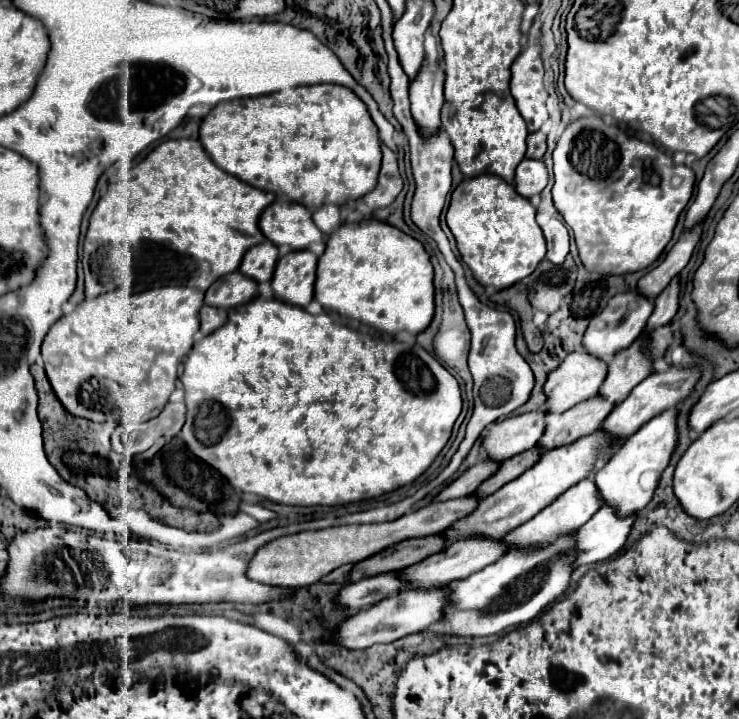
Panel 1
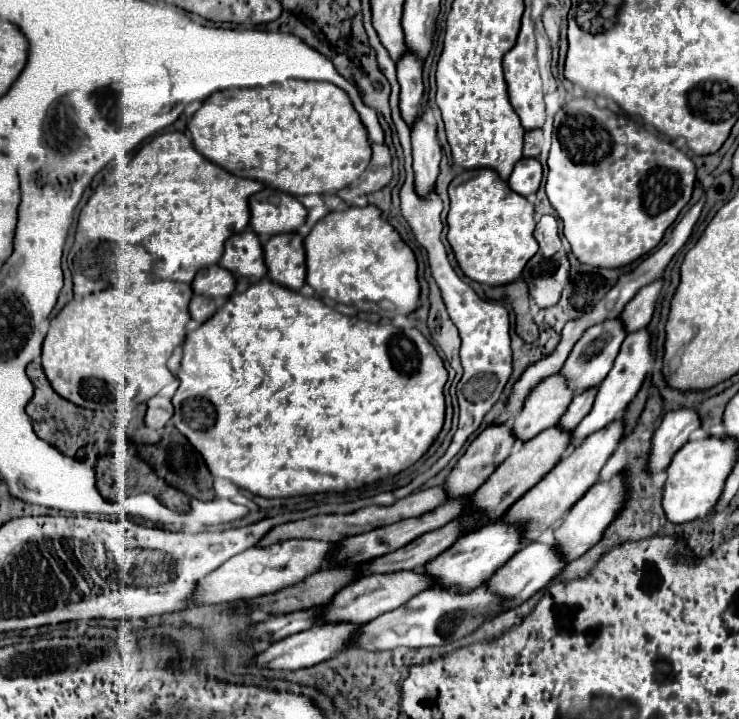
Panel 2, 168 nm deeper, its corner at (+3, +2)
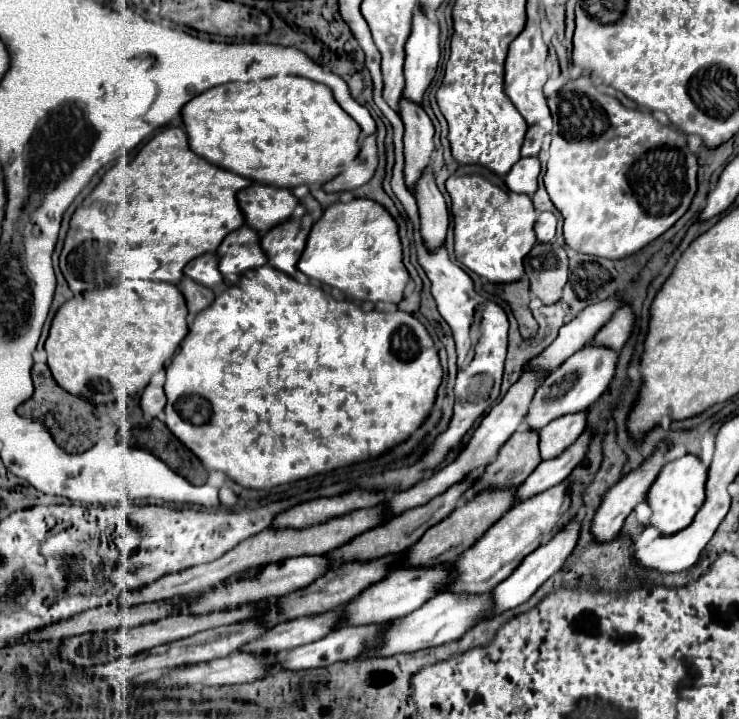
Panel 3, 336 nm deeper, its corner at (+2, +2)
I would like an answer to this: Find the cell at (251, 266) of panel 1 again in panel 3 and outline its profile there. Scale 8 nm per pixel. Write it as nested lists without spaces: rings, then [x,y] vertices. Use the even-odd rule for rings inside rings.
[[[247,224],[239,230],[225,236],[221,246],[217,248],[219,270],[221,274],[243,274],[253,268],[261,268],[267,264],[265,252],[259,246],[259,234]]]

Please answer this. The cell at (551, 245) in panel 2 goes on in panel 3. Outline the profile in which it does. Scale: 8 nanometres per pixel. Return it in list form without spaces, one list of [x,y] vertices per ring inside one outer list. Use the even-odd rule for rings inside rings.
[[[541,212],[537,224],[535,224],[535,234],[539,242],[553,242],[557,230],[557,218],[551,212]]]

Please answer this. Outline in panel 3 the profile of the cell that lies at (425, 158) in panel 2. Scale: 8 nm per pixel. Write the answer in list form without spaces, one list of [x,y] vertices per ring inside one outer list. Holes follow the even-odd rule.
[[[427,168],[417,180],[415,198],[419,204],[423,240],[425,244],[429,244],[429,250],[433,250],[445,242],[449,212],[447,212],[445,198],[435,184],[435,174],[431,168]]]

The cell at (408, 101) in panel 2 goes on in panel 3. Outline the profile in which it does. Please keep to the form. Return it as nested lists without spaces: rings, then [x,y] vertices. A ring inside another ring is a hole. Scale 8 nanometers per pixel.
[[[407,98],[399,100],[399,116],[405,124],[405,182],[409,190],[413,190],[417,178],[431,160],[433,124],[421,106]]]

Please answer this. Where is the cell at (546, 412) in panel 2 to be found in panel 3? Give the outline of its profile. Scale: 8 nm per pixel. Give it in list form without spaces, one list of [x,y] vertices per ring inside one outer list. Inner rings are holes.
[[[519,430],[501,446],[497,460],[483,470],[483,474],[477,478],[477,484],[481,488],[519,486],[539,462],[539,430]]]

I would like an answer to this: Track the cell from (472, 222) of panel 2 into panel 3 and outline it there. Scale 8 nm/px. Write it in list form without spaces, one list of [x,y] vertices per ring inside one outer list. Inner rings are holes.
[[[459,166],[445,186],[453,202],[457,262],[495,284],[519,280],[523,276],[523,258],[537,244],[533,232],[537,216],[531,198],[511,192],[501,176],[483,166]]]

